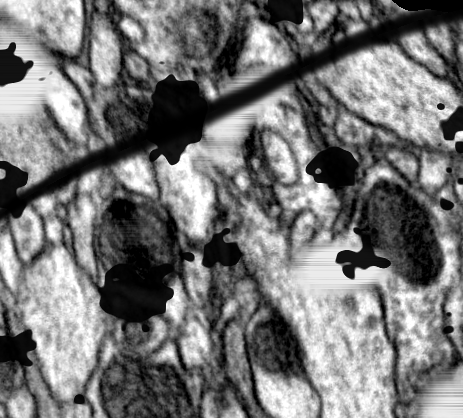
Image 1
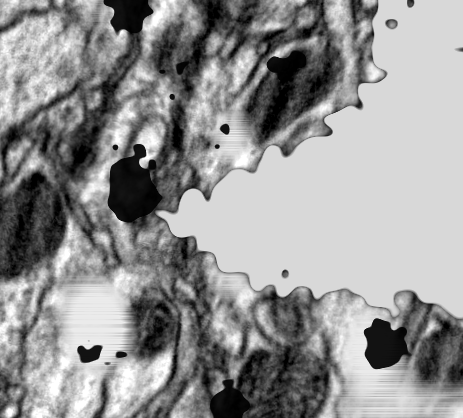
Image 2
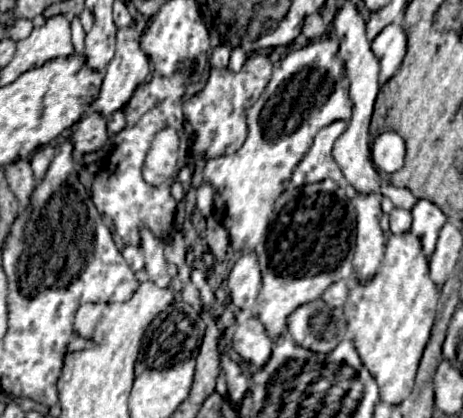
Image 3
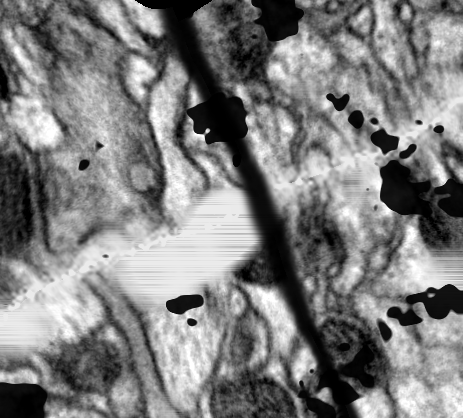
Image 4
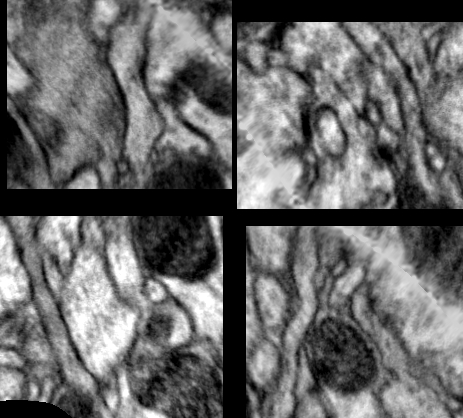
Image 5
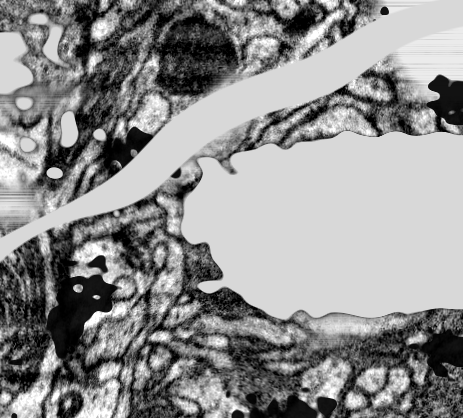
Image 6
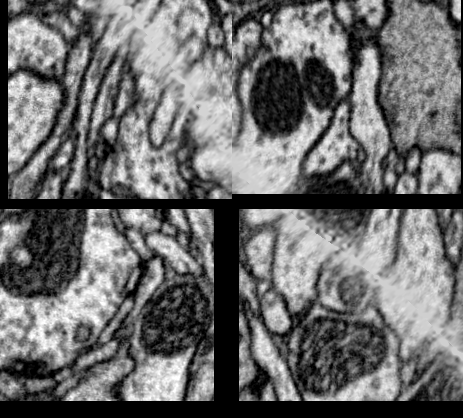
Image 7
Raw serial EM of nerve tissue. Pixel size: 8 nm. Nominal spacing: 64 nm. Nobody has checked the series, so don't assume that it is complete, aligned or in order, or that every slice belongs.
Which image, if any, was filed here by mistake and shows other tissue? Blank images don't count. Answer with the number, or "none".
6

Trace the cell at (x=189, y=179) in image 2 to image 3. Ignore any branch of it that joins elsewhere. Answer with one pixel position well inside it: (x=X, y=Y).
(x=203, y=193)

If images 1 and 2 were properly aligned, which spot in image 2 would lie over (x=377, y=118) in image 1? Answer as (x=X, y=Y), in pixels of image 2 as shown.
(x=44, y=98)

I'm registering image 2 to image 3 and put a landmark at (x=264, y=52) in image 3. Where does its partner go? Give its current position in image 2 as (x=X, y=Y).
(x=252, y=43)

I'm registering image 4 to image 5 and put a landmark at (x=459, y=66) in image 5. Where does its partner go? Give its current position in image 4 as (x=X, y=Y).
(x=451, y=73)

